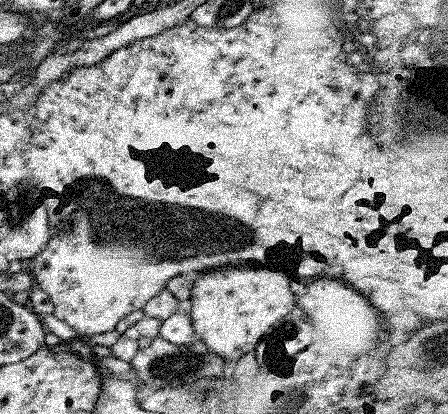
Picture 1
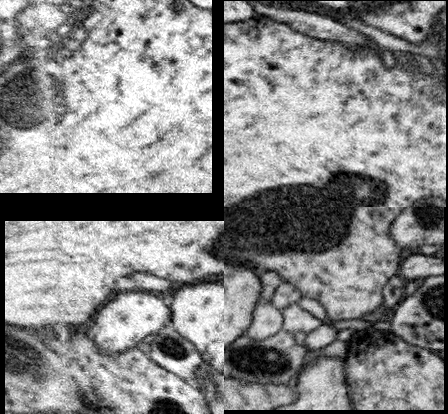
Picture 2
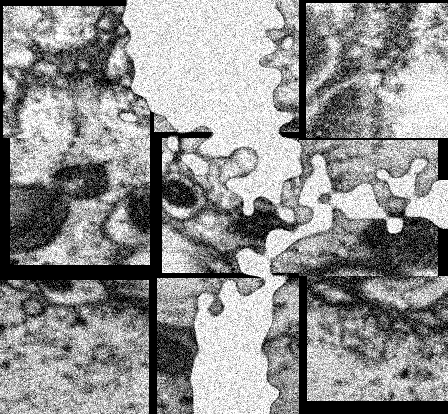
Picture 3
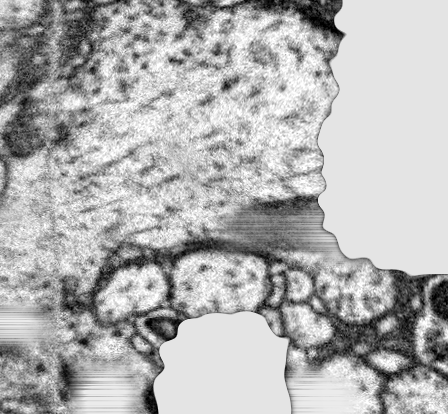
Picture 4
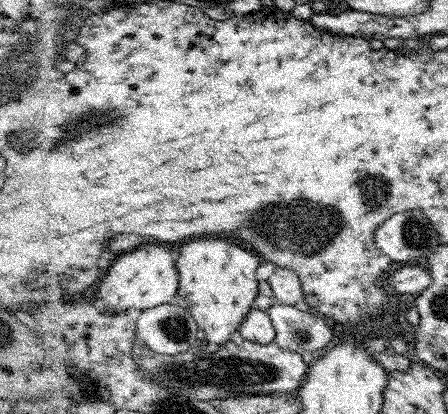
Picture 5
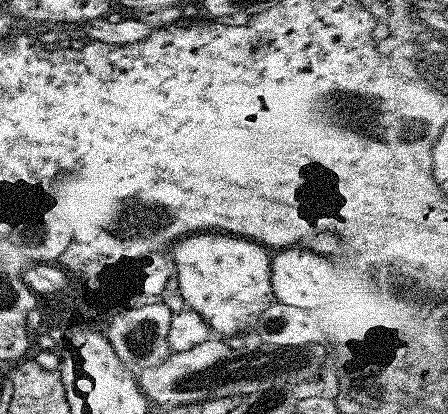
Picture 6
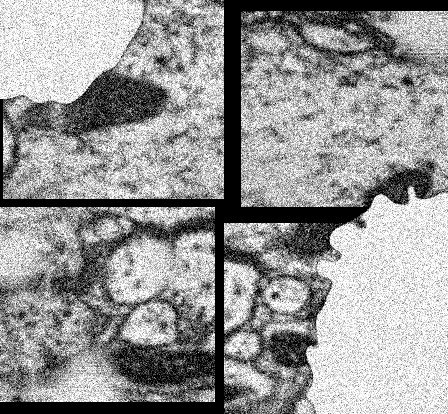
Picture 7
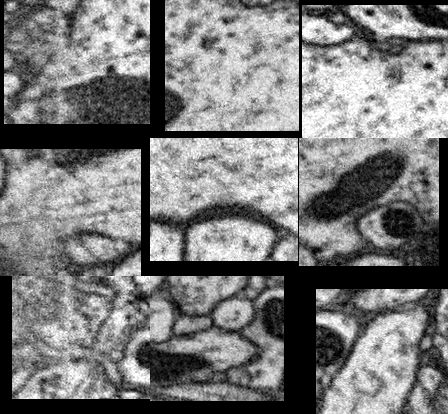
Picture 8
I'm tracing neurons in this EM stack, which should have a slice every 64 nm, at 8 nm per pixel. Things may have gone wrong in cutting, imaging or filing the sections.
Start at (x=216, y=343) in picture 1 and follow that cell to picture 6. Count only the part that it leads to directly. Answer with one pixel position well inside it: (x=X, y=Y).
(x=225, y=280)

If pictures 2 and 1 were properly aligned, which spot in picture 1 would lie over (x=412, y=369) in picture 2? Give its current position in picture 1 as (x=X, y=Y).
(x=23, y=387)

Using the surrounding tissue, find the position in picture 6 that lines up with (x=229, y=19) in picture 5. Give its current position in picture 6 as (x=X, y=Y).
(x=232, y=25)

